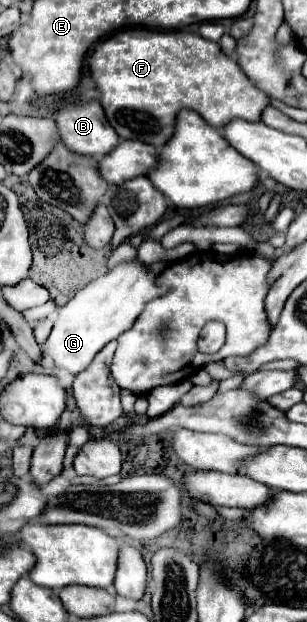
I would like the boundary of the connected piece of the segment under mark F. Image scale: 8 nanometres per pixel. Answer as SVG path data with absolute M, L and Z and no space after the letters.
M119 29L93 47L87 65L117 135L145 141L157 149L171 137L179 109L193 109L205 121L223 127L235 117L259 121L261 111L269 105L269 97L249 81L237 61L227 57L217 43L189 31Z

